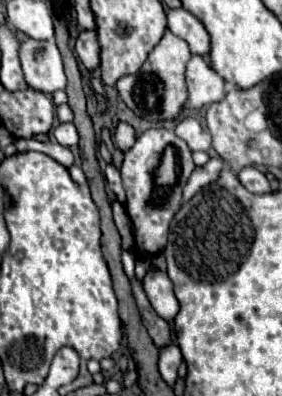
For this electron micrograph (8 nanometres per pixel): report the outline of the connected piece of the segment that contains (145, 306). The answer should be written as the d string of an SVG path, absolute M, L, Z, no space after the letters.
M133 278L131 280L131 286L133 286L133 296L135 296L135 302L137 302L137 308L141 312L141 318L143 318L143 324L151 336L151 340L157 344L157 346L165 346L171 342L171 330L169 330L169 324L153 310L151 302L147 300L145 296L145 290L141 286L141 280L139 278Z

